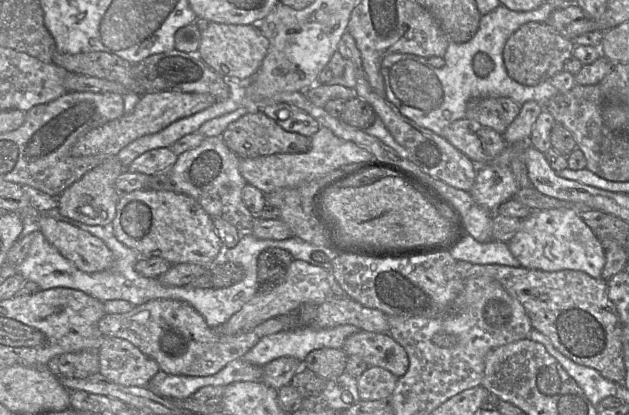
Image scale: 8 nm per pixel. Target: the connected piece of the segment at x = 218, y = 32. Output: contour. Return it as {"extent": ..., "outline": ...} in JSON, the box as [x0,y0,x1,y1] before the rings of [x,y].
{"extent":[197,22,269,85],"outline":[[[210,22],[201,32],[197,54],[209,68],[228,80],[231,85],[243,85],[256,74],[268,52],[268,47],[269,41],[258,29],[258,25]]]}

